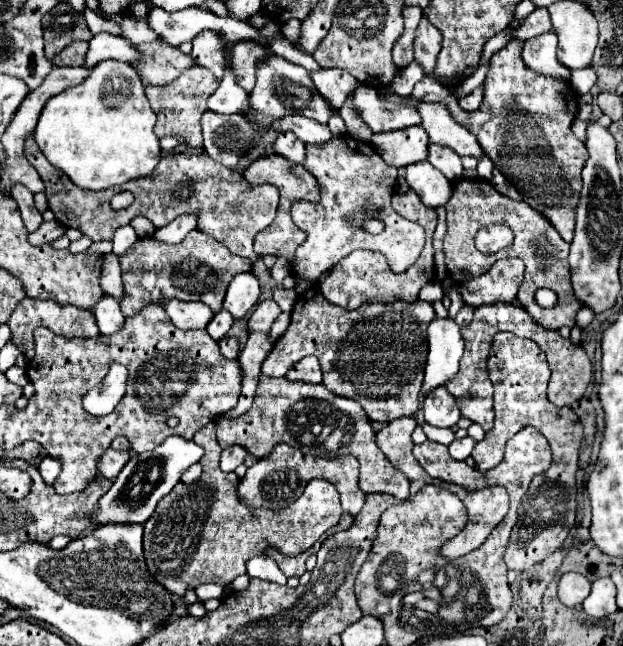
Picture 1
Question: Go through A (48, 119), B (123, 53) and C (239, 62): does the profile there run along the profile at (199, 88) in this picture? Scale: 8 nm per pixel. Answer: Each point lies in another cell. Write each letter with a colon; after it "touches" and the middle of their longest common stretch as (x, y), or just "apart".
A: touches (153, 111)
B: apart
C: apart

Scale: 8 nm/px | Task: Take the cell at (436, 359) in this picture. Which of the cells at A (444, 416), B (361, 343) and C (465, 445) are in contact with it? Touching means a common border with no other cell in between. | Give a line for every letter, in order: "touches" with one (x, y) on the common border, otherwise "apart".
A: touches (432, 391)
B: touches (426, 357)
C: apart

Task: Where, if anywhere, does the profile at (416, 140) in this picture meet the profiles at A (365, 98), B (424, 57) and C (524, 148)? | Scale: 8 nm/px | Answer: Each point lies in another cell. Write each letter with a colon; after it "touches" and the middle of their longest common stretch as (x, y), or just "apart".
A: touches (397, 128)
B: apart
C: apart

